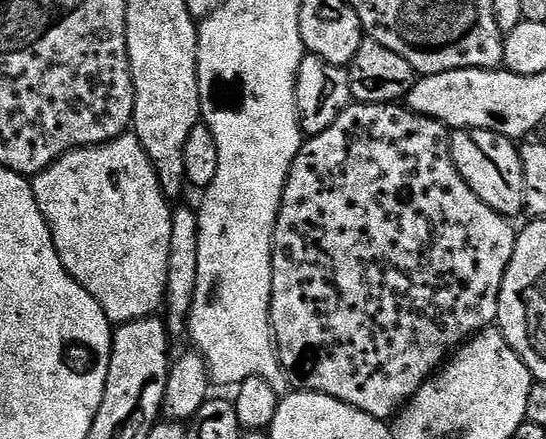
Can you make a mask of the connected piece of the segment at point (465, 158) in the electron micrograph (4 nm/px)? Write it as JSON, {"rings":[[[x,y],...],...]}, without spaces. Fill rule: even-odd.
{"rings":[[[458,129],[451,134],[450,144],[454,167],[460,169],[462,179],[494,211],[503,217],[516,219],[525,212],[526,179],[522,171],[522,159],[517,142],[485,129]]]}

